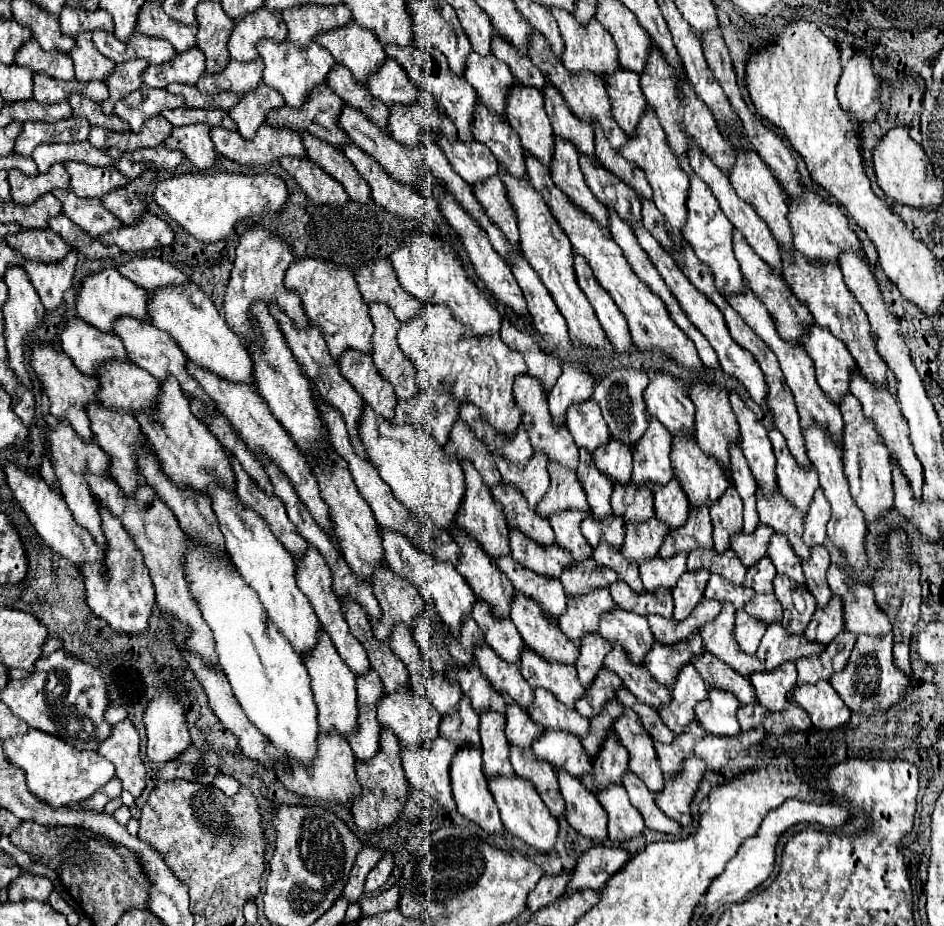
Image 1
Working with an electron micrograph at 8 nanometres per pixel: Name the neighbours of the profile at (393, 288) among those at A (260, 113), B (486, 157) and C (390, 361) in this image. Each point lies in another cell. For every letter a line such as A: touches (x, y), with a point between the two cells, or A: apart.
A: apart
B: apart
C: touches (389, 308)

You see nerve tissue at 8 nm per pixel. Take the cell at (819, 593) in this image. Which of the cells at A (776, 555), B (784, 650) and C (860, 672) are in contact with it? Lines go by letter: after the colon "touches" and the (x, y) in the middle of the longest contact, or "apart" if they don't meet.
A: touches (803, 573)
B: apart
C: apart

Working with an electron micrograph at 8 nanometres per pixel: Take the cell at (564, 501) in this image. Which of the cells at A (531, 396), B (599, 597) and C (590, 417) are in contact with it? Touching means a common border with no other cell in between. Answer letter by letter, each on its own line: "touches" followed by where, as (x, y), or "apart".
A: touches (561, 466)
B: apart
C: apart

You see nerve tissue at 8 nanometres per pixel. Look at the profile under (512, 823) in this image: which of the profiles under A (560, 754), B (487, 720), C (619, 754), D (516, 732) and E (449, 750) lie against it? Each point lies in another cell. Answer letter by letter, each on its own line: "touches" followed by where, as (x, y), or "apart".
A: apart
B: touches (501, 776)
C: apart
D: apart
E: apart

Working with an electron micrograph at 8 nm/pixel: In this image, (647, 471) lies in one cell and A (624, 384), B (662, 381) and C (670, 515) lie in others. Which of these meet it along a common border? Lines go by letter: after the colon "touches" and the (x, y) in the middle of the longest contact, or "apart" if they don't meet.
A: touches (643, 433)
B: touches (661, 424)
C: touches (662, 484)

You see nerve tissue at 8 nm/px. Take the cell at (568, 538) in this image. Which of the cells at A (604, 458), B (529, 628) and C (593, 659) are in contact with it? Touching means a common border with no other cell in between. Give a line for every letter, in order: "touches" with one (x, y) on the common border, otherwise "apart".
A: apart
B: apart
C: apart

